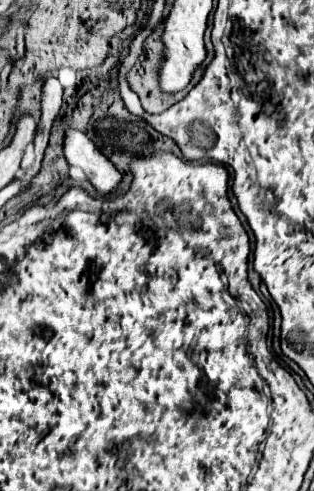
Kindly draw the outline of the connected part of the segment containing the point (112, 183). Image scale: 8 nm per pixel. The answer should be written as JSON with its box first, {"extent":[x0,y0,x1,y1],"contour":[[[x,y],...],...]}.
{"extent":[64,128,120,194],"contour":[[[72,128],[64,130],[64,156],[68,164],[82,168],[90,184],[100,194],[116,192],[120,172],[112,166],[112,162],[106,160],[104,154],[98,152],[96,144],[84,132]]]}

